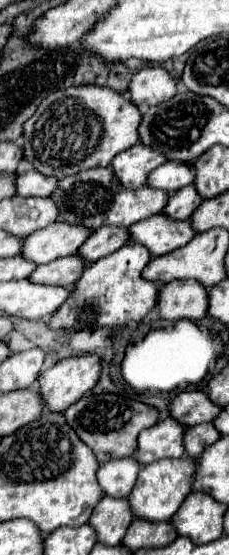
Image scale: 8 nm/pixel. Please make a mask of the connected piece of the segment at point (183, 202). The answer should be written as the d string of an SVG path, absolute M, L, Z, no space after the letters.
M187 185L181 187L177 193L173 193L169 197L169 205L163 209L165 213L169 213L169 217L177 217L177 219L189 219L193 215L193 211L203 203L201 195L197 193L195 185Z

